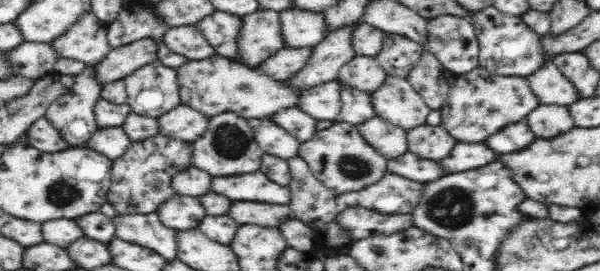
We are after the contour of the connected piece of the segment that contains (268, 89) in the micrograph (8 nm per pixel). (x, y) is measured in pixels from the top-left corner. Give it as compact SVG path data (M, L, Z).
M217 53L203 60L188 60L175 71L182 105L202 112L209 118L233 112L247 120L268 119L285 108L295 107L302 93L297 90L294 92L283 81L273 80L256 67L235 63Z

